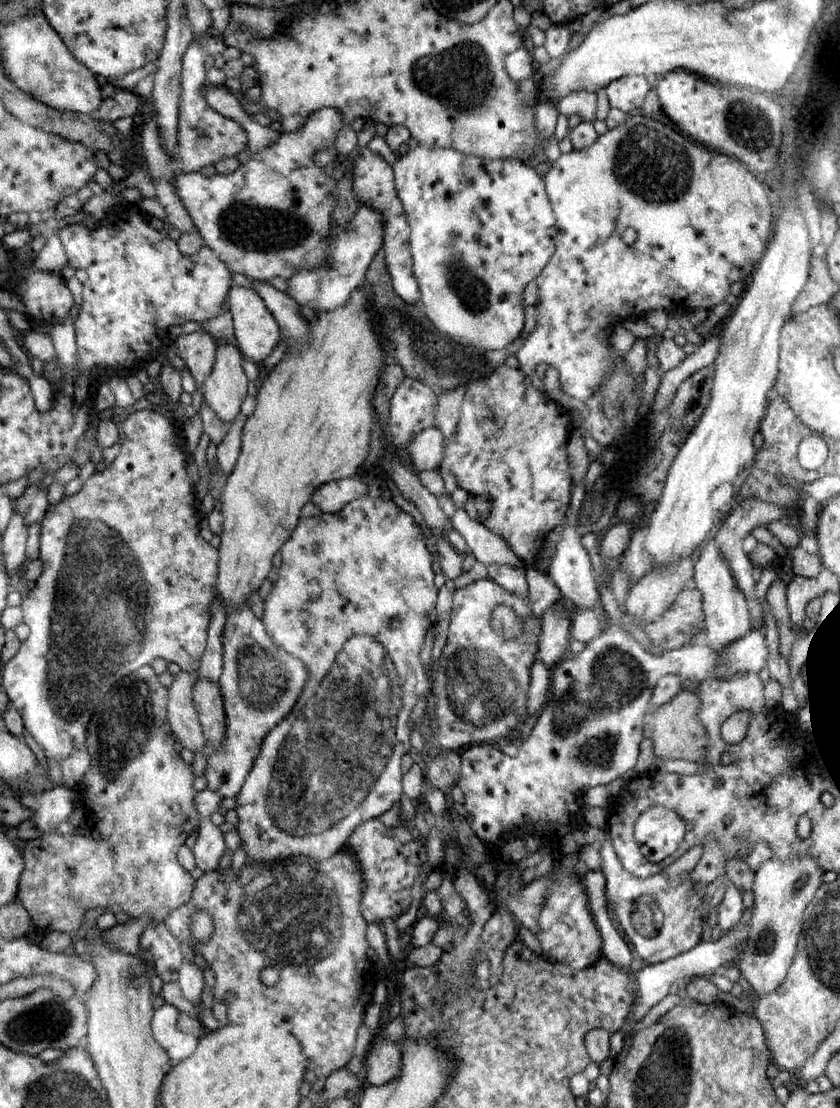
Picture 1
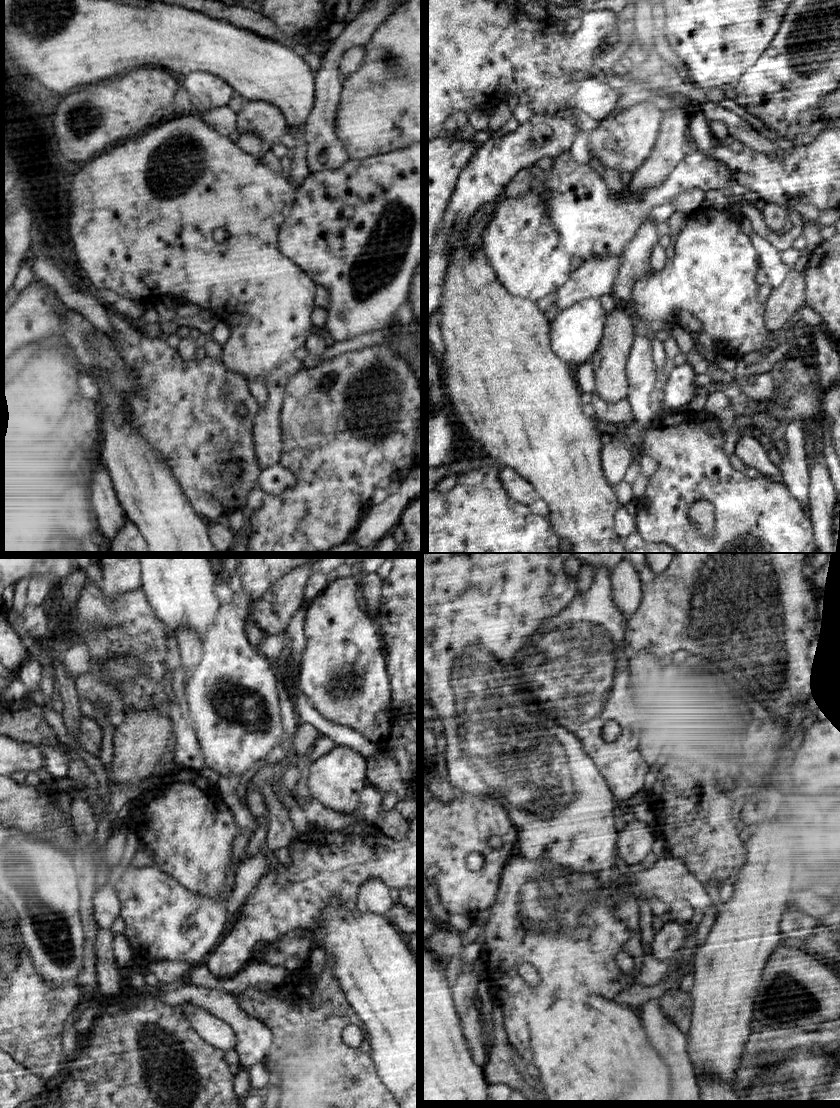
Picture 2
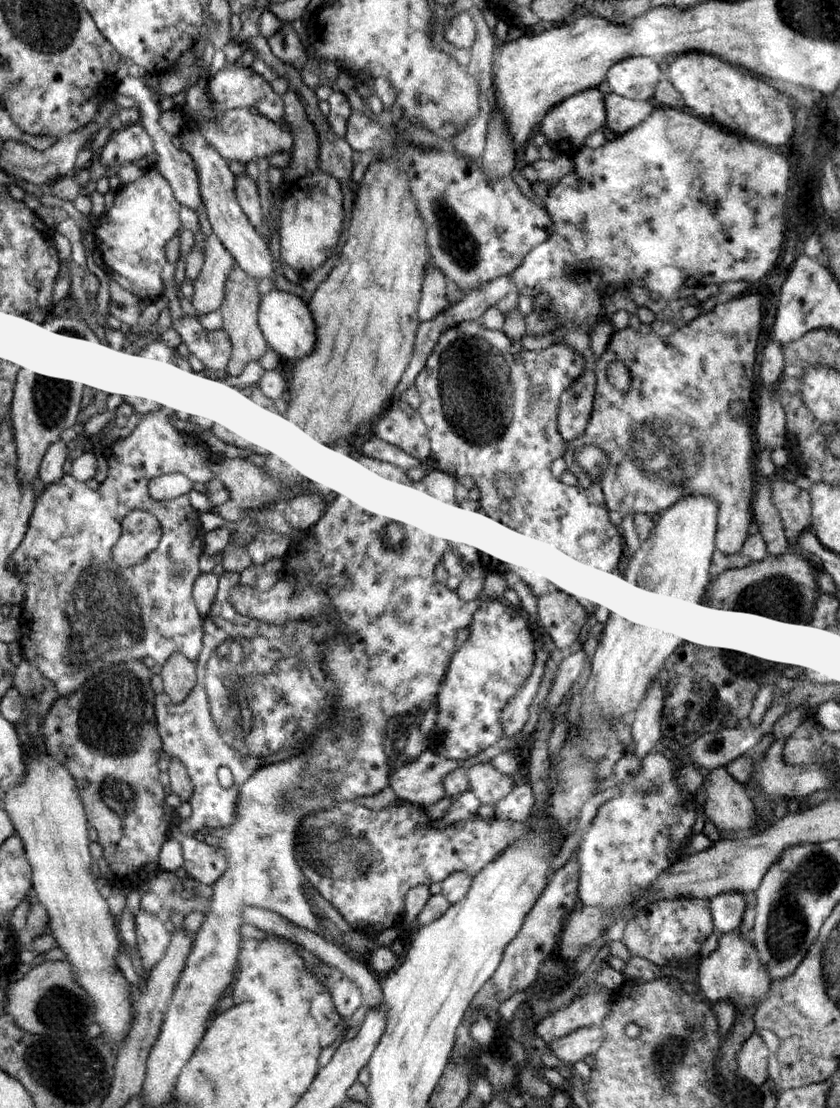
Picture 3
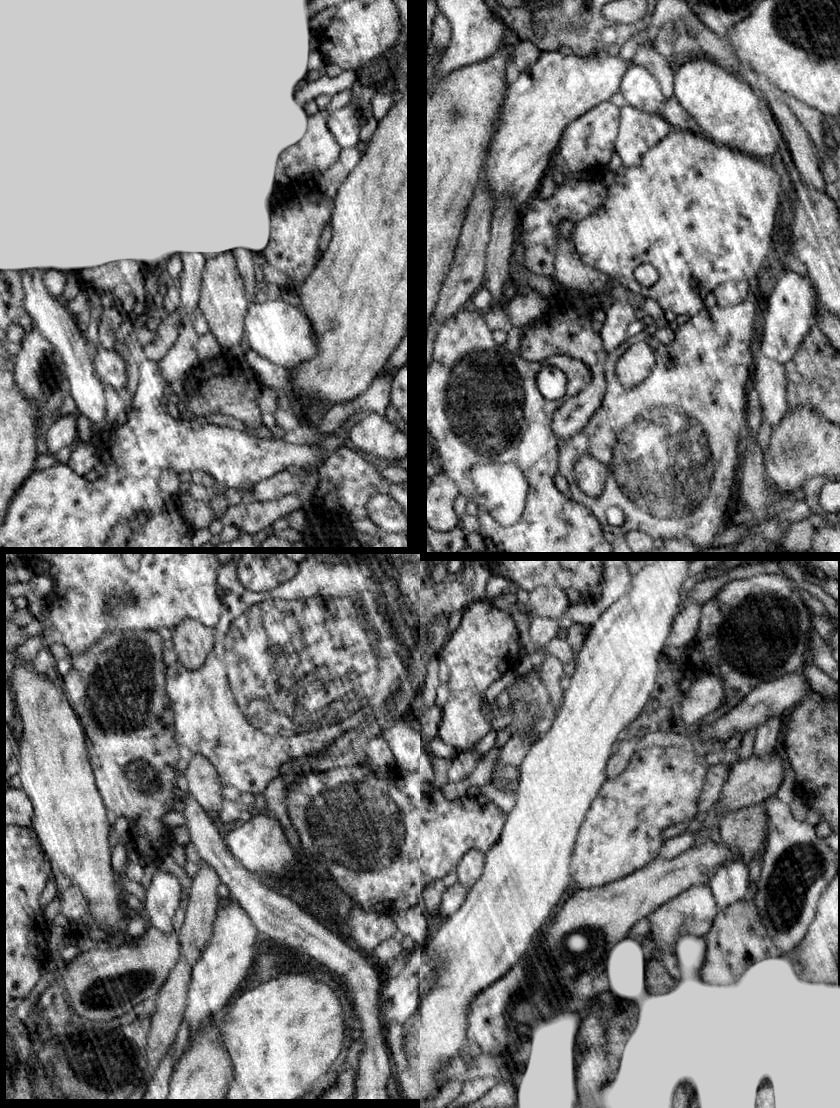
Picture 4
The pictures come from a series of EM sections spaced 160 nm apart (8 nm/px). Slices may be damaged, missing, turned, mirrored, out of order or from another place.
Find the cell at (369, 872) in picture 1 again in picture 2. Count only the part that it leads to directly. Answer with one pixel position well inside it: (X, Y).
(328, 866)

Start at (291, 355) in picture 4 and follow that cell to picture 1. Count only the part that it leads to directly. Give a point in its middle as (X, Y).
(256, 330)

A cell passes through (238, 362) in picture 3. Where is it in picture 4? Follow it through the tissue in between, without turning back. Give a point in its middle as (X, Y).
(224, 303)

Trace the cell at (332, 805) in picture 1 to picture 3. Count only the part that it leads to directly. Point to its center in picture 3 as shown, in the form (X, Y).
(404, 624)

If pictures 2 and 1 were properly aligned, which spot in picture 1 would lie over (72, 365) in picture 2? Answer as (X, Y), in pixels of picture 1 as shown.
(780, 361)

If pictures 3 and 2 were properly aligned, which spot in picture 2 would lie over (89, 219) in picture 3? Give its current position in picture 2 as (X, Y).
(767, 245)

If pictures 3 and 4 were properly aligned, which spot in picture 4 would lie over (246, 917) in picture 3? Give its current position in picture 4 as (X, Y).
(259, 900)

